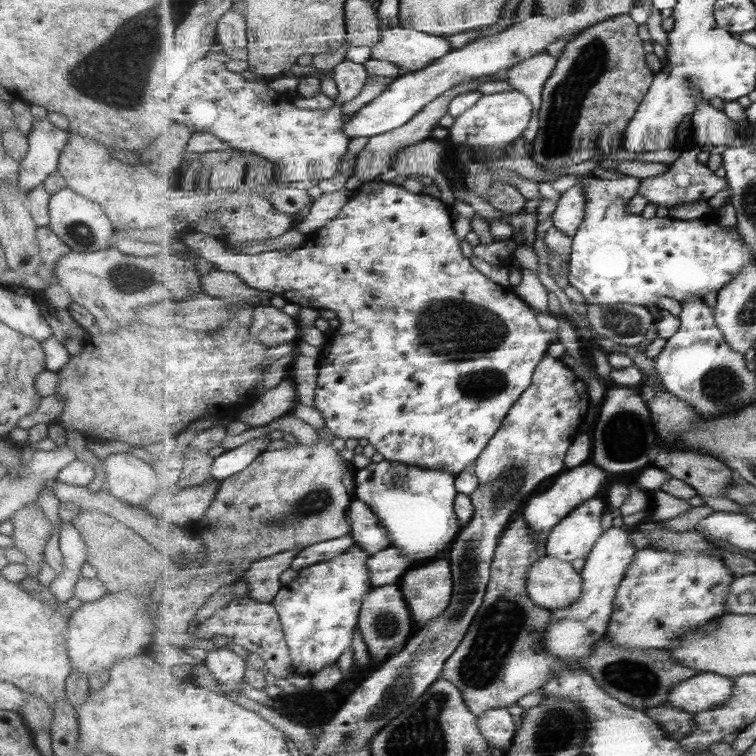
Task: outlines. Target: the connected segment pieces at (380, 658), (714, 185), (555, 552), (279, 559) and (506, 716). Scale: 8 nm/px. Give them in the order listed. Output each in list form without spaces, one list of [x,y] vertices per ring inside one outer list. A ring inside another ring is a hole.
[[[399,584],[370,589],[360,612],[358,628],[363,640],[367,643],[370,655],[375,658],[375,664],[379,666],[390,658],[397,646],[404,647],[408,644],[408,640],[416,633],[417,628],[413,621],[412,610]]]
[[[695,144],[681,150],[681,155],[671,164],[671,169],[665,173],[641,180],[641,186],[637,193],[649,199],[649,202],[658,207],[675,208],[679,204],[693,204],[699,201],[708,202],[717,193],[721,192],[727,187],[728,180],[726,177],[719,177],[715,171],[711,170],[706,163],[701,163],[697,160],[701,148]]]
[[[599,498],[581,504],[549,535],[548,555],[567,562],[586,559],[604,533],[601,516],[608,508],[607,502]]]
[[[301,549],[283,551],[257,561],[256,564],[243,576],[243,582],[249,587],[249,597],[257,602],[273,602],[277,592],[281,590],[281,574],[292,567],[295,556]]]
[[[491,709],[478,720],[481,732],[491,747],[507,752],[516,737],[518,726],[509,709]]]

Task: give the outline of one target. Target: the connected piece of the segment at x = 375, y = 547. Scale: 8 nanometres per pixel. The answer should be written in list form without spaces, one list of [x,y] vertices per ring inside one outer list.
[[[354,499],[348,514],[353,528],[350,535],[355,538],[355,545],[360,546],[361,550],[373,555],[390,547],[392,539],[389,538],[385,524],[367,503]]]

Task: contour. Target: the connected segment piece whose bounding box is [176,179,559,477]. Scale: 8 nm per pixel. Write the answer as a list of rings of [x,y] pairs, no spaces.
[[[378,179],[375,181],[369,181],[366,183],[360,184],[357,187],[354,183],[354,192],[347,205],[343,207],[343,210],[337,215],[333,221],[329,224],[323,226],[322,229],[313,232],[306,237],[306,242],[299,246],[293,252],[286,254],[285,251],[272,250],[265,251],[262,253],[256,253],[254,255],[241,254],[234,252],[229,249],[223,241],[220,241],[218,237],[211,236],[211,234],[203,234],[203,232],[186,232],[183,235],[177,238],[176,245],[186,253],[188,256],[197,257],[200,263],[205,266],[210,266],[212,269],[223,272],[234,272],[239,275],[251,288],[256,288],[257,290],[265,290],[265,292],[273,292],[278,294],[287,300],[287,302],[298,304],[300,307],[304,306],[305,308],[314,308],[314,309],[329,309],[336,312],[336,316],[340,321],[340,325],[335,329],[333,335],[327,340],[324,345],[320,346],[320,349],[317,353],[317,359],[319,360],[319,378],[317,384],[317,392],[315,394],[315,408],[319,409],[323,416],[326,418],[326,427],[329,428],[333,434],[341,439],[367,439],[375,449],[376,452],[384,457],[384,460],[390,462],[399,462],[404,463],[408,466],[421,467],[424,470],[439,470],[439,471],[448,471],[451,475],[456,475],[459,477],[461,472],[464,472],[468,469],[469,466],[475,465],[476,461],[481,457],[481,454],[485,451],[485,448],[489,445],[489,442],[492,442],[492,439],[495,437],[496,433],[501,429],[501,426],[504,425],[504,420],[509,416],[509,411],[513,408],[513,405],[520,400],[521,395],[532,385],[532,380],[534,374],[536,373],[537,366],[541,364],[541,361],[548,355],[547,350],[549,350],[549,344],[551,342],[557,342],[559,340],[557,332],[546,332],[539,326],[537,322],[538,313],[533,309],[527,302],[520,297],[517,292],[509,290],[508,287],[501,286],[481,271],[475,268],[475,265],[471,264],[471,260],[467,256],[463,256],[461,252],[461,242],[459,242],[459,236],[456,233],[456,227],[454,226],[455,221],[453,221],[452,209],[449,202],[449,198],[434,198],[431,195],[426,195],[423,192],[413,193],[409,192],[407,188],[404,188],[402,185],[395,185],[393,183],[387,183],[383,179]]]

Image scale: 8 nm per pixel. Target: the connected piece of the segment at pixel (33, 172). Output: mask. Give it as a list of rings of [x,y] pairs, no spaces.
[[[39,118],[31,124],[27,134],[28,149],[18,162],[17,186],[31,190],[41,186],[48,174],[56,169],[63,146],[67,144],[67,131],[55,128],[48,118]]]

